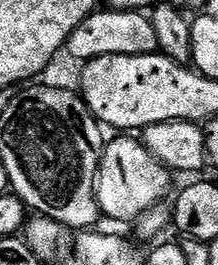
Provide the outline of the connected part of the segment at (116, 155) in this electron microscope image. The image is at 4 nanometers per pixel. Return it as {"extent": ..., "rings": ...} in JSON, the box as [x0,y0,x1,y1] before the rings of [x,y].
{"extent":[95,135,172,223],"rings":[[[119,135],[116,141],[108,140],[99,164],[99,179],[95,194],[99,200],[99,212],[104,218],[134,223],[143,212],[168,200],[172,170],[167,169],[143,146],[142,140],[131,135]]]}

